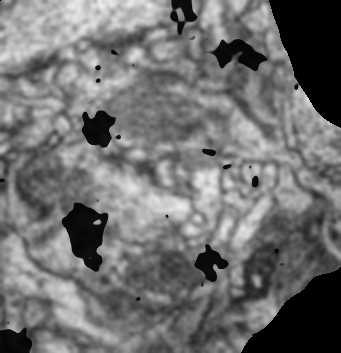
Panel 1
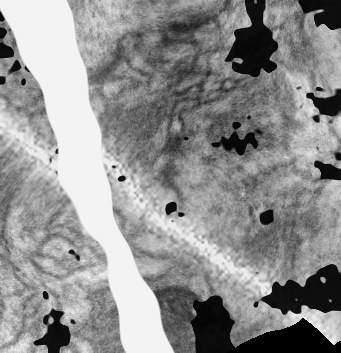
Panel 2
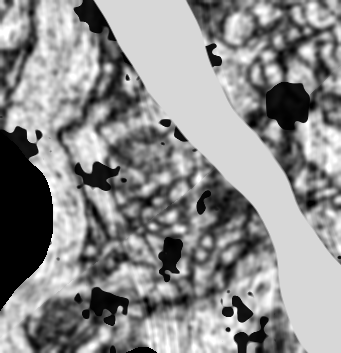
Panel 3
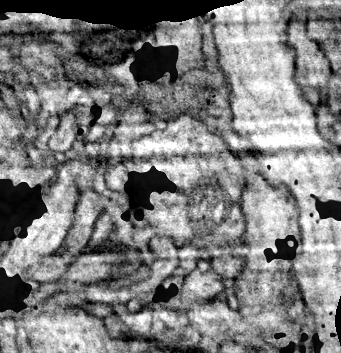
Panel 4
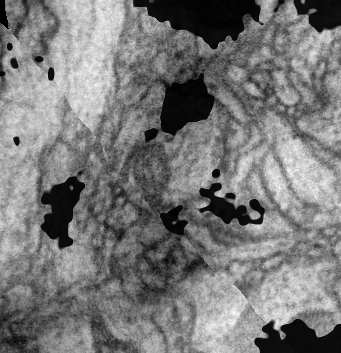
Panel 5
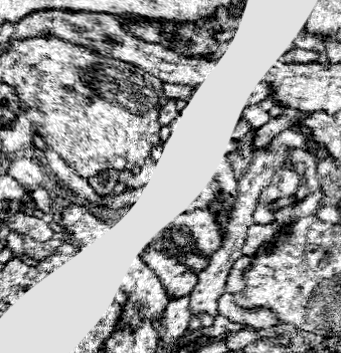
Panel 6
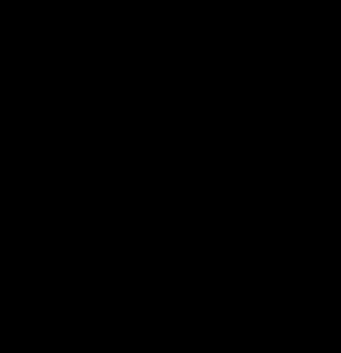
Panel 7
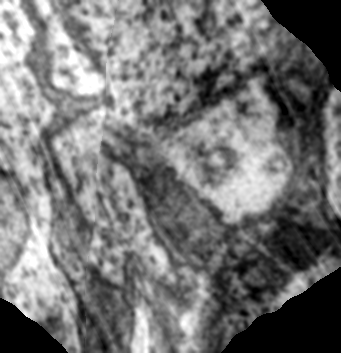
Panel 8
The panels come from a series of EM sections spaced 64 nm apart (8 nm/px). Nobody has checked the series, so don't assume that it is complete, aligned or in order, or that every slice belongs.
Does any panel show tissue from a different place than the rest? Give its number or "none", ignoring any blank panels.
8

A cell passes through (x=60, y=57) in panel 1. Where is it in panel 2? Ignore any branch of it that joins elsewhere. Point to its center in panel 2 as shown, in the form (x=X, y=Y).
(x=149, y=41)

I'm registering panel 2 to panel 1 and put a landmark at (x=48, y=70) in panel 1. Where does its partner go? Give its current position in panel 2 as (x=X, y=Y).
(x=197, y=32)

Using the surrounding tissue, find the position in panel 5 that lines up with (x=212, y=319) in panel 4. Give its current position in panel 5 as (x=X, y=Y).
(x=121, y=254)

